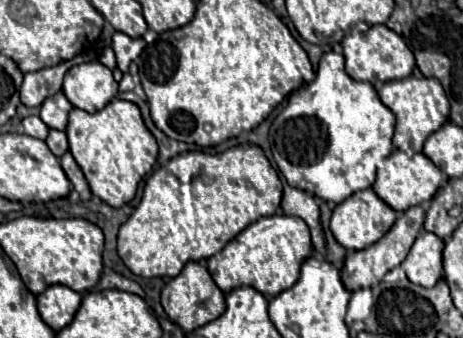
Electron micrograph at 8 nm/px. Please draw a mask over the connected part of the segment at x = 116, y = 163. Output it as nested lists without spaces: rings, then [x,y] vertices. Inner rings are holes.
[[[113,98],[101,112],[87,114],[73,108],[69,112],[69,152],[81,166],[91,192],[109,206],[123,206],[133,200],[137,186],[157,160],[157,142],[145,128],[141,112],[135,104]]]

